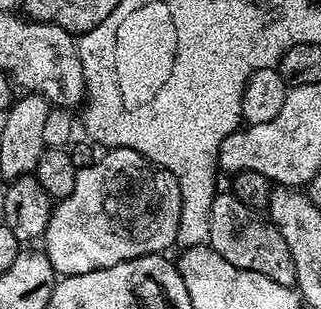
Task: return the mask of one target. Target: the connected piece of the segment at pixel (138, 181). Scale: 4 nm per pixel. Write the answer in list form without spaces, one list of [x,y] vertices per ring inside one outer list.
[[[132,148],[108,149],[94,163],[78,169],[77,174],[73,194],[54,205],[41,237],[42,249],[56,275],[76,276],[107,269],[135,257],[164,253],[175,244],[181,216],[180,186],[175,176]]]

